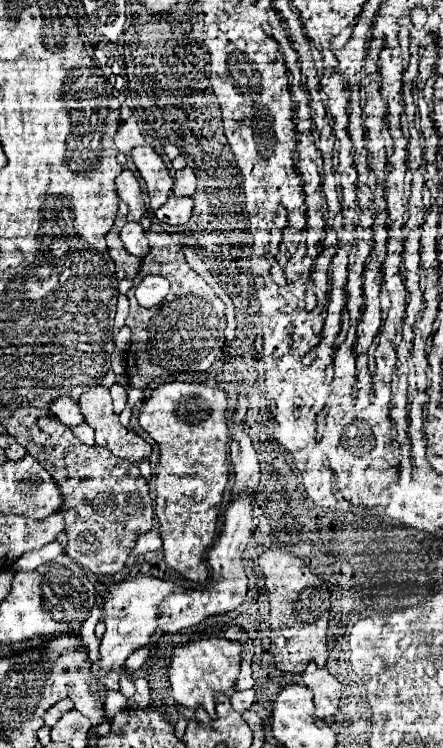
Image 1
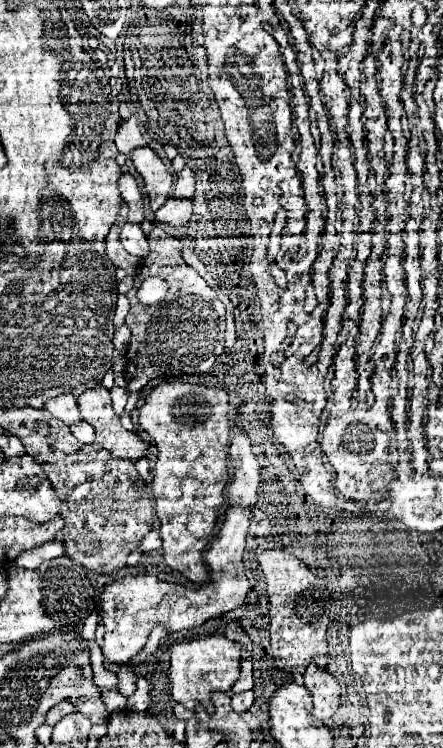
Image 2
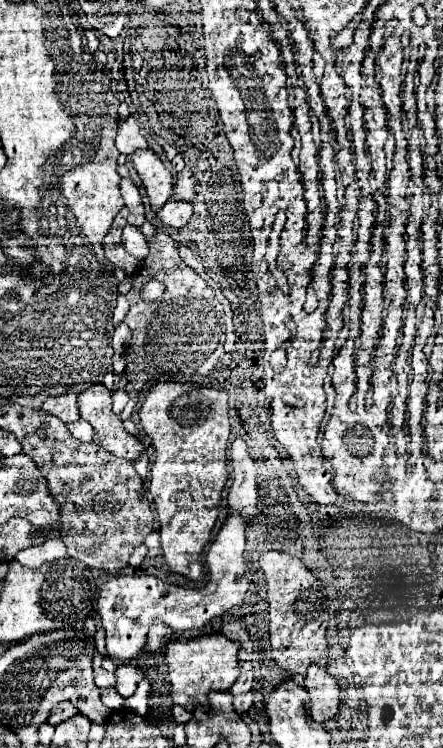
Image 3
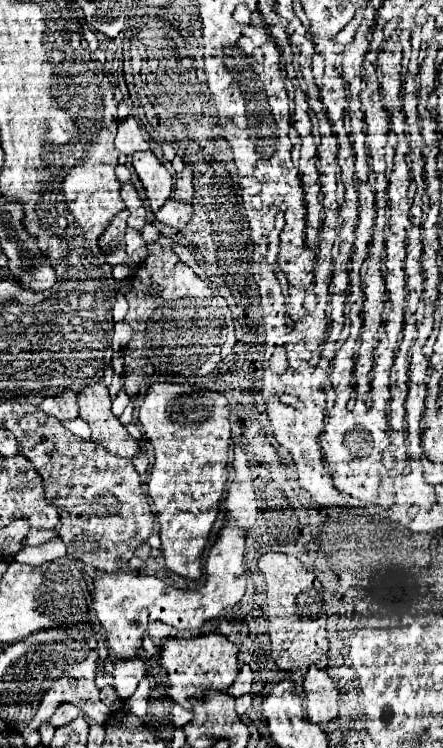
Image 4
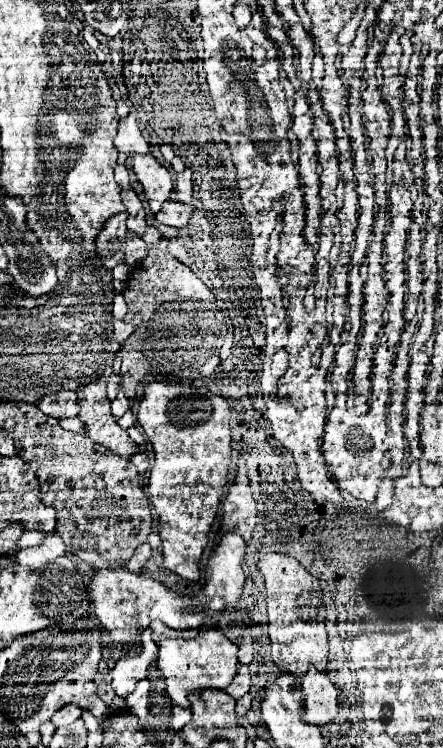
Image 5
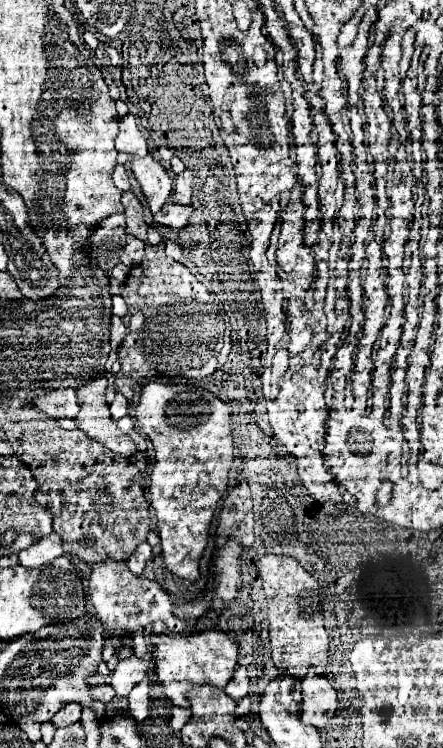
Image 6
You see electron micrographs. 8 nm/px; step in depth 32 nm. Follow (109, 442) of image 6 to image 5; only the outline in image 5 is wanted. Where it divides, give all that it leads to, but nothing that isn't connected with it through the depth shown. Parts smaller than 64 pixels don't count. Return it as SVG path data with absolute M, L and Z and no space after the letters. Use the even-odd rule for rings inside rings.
M90 382L78 390L78 418L86 424L88 436L98 444L104 444L110 452L132 458L138 452L138 444L128 436L124 428L118 426L110 412L110 400L106 396L104 382Z

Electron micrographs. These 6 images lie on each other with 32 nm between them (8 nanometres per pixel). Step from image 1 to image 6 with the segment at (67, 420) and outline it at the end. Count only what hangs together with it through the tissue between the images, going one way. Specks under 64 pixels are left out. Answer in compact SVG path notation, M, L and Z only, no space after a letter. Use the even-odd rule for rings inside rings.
M72 388L44 392L34 400L34 406L50 418L74 418L78 412L76 392Z

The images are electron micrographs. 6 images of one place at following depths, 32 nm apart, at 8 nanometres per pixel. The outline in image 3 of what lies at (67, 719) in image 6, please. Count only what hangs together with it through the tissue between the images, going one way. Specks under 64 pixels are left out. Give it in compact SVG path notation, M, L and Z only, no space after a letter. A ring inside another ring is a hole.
M58 704L58 706L50 712L50 716L48 716L48 724L56 726L56 724L60 724L62 720L66 720L66 718L70 718L70 716L74 716L74 714L78 714L78 710L76 710L72 704Z

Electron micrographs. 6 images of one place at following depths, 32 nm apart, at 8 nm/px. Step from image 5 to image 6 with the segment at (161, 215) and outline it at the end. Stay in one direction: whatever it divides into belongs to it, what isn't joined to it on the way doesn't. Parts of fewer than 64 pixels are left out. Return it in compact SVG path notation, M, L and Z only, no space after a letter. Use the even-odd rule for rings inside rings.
M166 202L162 206L162 210L154 214L154 222L162 224L162 226L168 226L168 228L184 228L188 224L190 214L192 214L192 206Z

